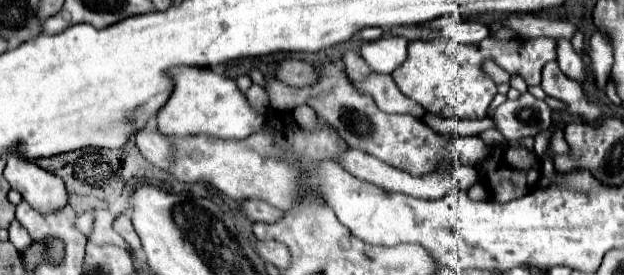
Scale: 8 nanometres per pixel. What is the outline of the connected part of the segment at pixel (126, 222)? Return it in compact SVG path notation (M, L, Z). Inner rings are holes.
M119 215L119 217L115 219L113 229L129 243L129 247L131 247L137 255L141 253L141 241L139 241L139 235L137 235L137 231L135 231L135 227L131 225L131 219L129 219L127 215Z

